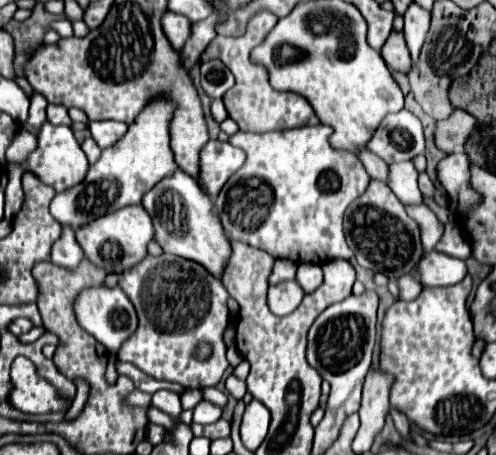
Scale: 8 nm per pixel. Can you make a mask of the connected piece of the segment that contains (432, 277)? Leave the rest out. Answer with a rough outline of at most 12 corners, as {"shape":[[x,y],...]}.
{"shape":[[440,251],[418,263],[424,287],[456,285],[468,275],[462,259]]}

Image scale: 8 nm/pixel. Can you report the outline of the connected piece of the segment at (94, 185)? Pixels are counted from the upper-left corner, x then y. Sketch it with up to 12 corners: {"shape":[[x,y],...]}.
{"shape":[[150,101],[52,217],[78,231],[178,169],[174,105]]}

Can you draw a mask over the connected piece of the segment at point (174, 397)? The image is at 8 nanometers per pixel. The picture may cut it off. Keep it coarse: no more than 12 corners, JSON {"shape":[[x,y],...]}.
{"shape":[[169,390],[152,395],[152,407],[178,419],[180,395]]}

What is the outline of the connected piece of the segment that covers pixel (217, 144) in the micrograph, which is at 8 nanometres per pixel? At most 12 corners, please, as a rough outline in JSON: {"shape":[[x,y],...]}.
{"shape":[[228,141],[202,149],[200,179],[214,199],[246,163],[246,153]]}

